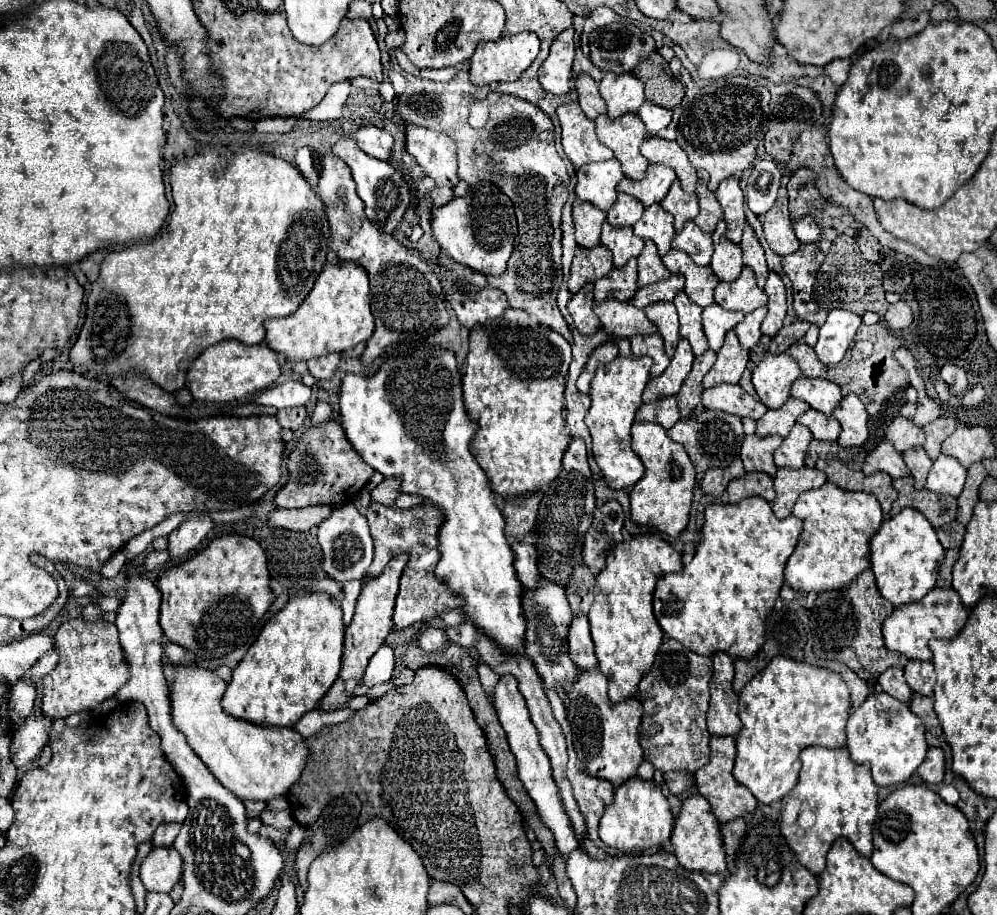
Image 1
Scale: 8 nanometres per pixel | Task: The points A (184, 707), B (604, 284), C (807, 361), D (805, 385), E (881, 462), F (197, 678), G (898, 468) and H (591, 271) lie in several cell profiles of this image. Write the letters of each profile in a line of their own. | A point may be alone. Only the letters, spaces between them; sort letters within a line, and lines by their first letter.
A F
B
C
D
E G
H

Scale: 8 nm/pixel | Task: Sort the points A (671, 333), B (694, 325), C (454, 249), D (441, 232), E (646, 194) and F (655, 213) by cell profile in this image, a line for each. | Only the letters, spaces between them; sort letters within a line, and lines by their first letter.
A
B
C D
E
F

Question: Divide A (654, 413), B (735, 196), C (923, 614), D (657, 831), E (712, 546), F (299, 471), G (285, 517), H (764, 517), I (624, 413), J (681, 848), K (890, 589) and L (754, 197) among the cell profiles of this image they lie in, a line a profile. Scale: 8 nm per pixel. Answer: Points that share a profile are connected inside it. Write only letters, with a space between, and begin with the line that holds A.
A
B
C
D
E H
F
G
I
J
K
L

